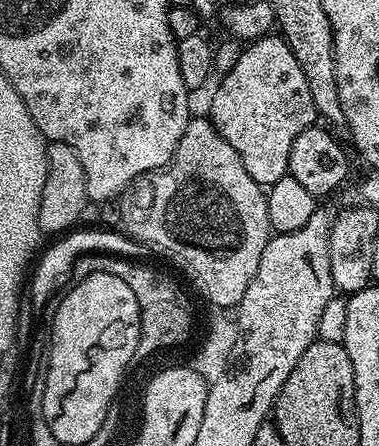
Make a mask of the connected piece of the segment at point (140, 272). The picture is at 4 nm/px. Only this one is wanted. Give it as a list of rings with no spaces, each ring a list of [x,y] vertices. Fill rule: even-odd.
[[[86,254],[81,255],[73,263],[70,277],[73,282],[82,282],[87,276],[95,272],[106,272],[111,276],[118,276],[123,284],[131,289],[139,304],[140,336],[133,353],[134,361],[140,362],[161,350],[183,343],[191,330],[191,314],[183,302],[178,290],[163,274],[149,266],[141,266],[139,262],[118,255]]]

